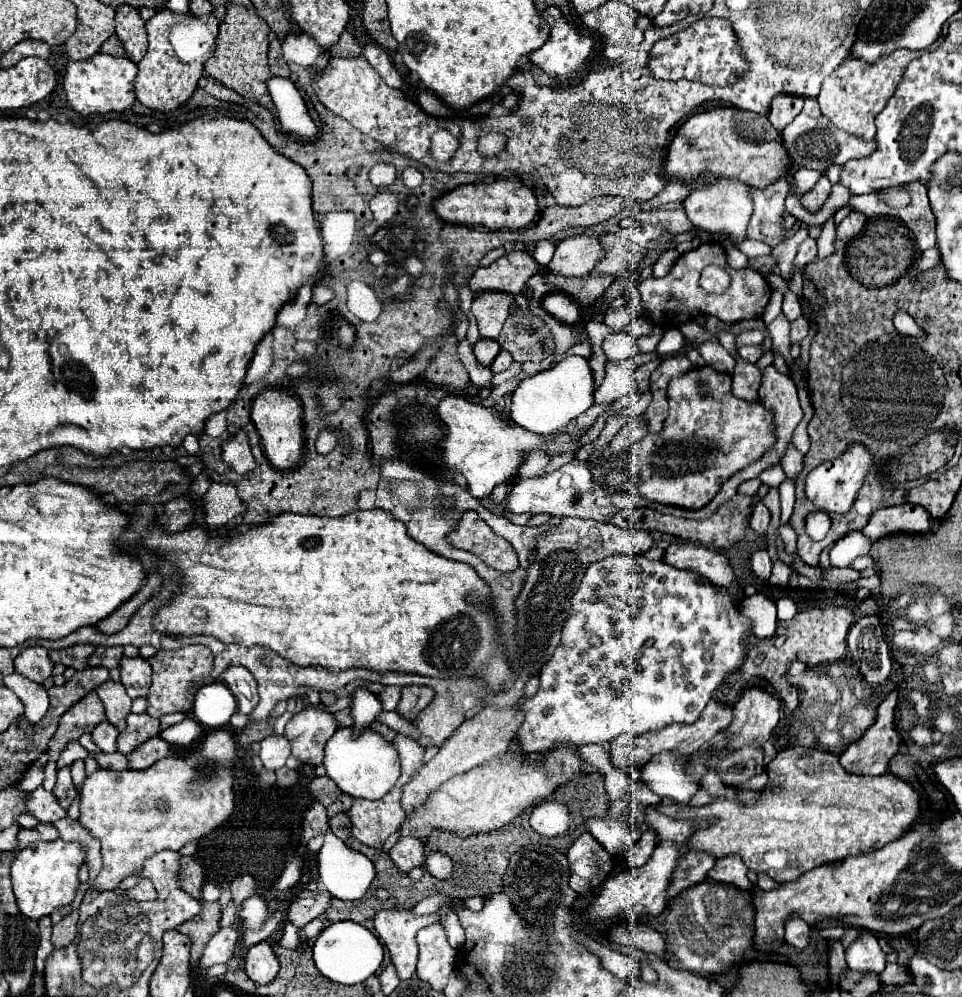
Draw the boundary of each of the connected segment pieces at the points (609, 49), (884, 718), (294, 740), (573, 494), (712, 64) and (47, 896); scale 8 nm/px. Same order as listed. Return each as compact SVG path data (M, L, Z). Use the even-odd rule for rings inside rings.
M605 2L601 8L587 12L583 24L605 36L605 56L609 60L623 60L637 52L643 40L637 20L639 14L625 2Z
M893 690L877 708L877 722L841 754L841 766L851 774L869 774L879 776L889 768L891 758L899 752L899 734L895 730L895 708L897 708L897 690Z
M307 706L297 712L285 726L285 738L291 742L291 752L303 764L321 764L325 742L337 732L337 718L327 710Z
M569 462L565 466L561 466L559 470L547 474L547 476L539 476L539 478L529 478L529 480L519 480L505 502L507 510L513 514L553 514L553 516L573 516L573 518L591 518L591 520L599 520L605 522L609 516L613 516L619 510L625 508L635 508L635 506L653 506L653 502L649 502L647 498L641 496L633 496L633 494L625 494L625 492L617 492L617 494L607 494L601 486L597 486L593 482L591 470L585 462Z
M705 16L685 30L659 40L651 52L647 62L649 74L657 80L695 80L709 86L731 86L745 78L749 72L749 60L741 50L741 42L737 42L737 34L733 34L733 26L725 22L725 18Z
M53 840L53 842L35 842L23 848L11 864L13 894L17 898L19 910L29 918L39 920L41 916L51 914L55 908L71 904L75 890L79 886L77 870L83 864L83 858L85 848L77 842Z

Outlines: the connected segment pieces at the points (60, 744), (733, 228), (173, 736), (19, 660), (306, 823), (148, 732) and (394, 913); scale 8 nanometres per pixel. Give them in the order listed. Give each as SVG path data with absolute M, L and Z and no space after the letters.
M91 692L87 694L81 702L77 702L73 708L69 708L59 722L57 732L53 734L53 738L49 740L49 762L45 764L45 788L51 790L55 786L55 762L59 758L59 754L63 752L65 744L71 740L79 740L83 734L91 732L99 722L105 720L105 710L103 710L103 702L101 698Z
M717 178L711 186L701 188L701 190L693 190L685 200L683 200L683 210L687 214L687 218L701 230L707 232L715 232L715 234L723 234L729 242L733 242L733 246L737 246L739 242L743 242L745 230L747 230L747 222L751 218L753 212L753 202L749 198L749 186L737 180L725 180L725 178Z
M187 718L187 720L183 720L183 722L175 724L175 726L165 728L161 732L161 738L165 738L171 744L177 744L177 746L181 746L181 744L189 746L189 744L193 744L201 736L201 732L203 732L201 724L197 724L195 720Z
M33 646L23 648L21 654L15 658L15 672L23 674L25 678L43 684L53 674L53 662L47 656L47 648Z
M315 802L307 812L305 812L305 818L302 820L302 834L301 834L301 843L307 845L309 838L317 836L317 834L325 834L327 832L327 812L325 812L325 806Z
M129 714L127 730L121 732L117 738L117 750L123 754L129 754L149 738L159 736L159 732L161 732L159 720L151 718L149 714Z
M405 906L381 910L375 916L375 930L379 938L385 942L401 980L411 978L415 972L415 964L417 964L415 934L417 930L431 924L433 920L437 920L437 916L417 916L413 908L405 908Z

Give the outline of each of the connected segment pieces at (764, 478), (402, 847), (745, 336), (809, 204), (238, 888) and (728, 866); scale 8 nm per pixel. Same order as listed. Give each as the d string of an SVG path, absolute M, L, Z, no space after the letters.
M775 464L775 466L769 466L767 470L763 470L761 472L761 476L759 476L759 480L763 482L763 484L767 484L767 486L779 486L783 480L785 480L787 476L785 476L785 472L781 470L781 466L779 464Z
M401 836L395 846L389 850L391 860L399 866L399 870L409 872L415 866L423 864L423 848L425 844L415 836Z
M751 330L751 332L743 332L735 338L735 344L737 348L743 348L743 346L757 346L757 348L763 348L763 332L761 330Z
M823 174L823 176L819 178L819 182L817 182L809 192L805 192L805 194L801 196L801 204L803 204L803 208L805 208L807 212L815 214L815 212L821 210L821 206L823 206L825 200L829 198L829 194L831 194L831 182L829 182L827 176Z
M251 876L237 878L231 882L231 892L233 892L235 906L239 906L247 896L251 896L251 892L255 892L255 880Z
M729 854L725 858L719 858L715 862L715 866L709 870L707 878L717 880L717 882L733 884L733 886L737 886L741 890L749 890L751 888L751 882L747 880L747 866L735 854Z

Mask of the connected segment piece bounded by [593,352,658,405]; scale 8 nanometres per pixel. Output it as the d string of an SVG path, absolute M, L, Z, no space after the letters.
M639 353L625 362L606 363L605 377L601 386L594 392L594 404L611 403L637 389L637 384L630 384L632 372L639 366L656 359L658 354Z

